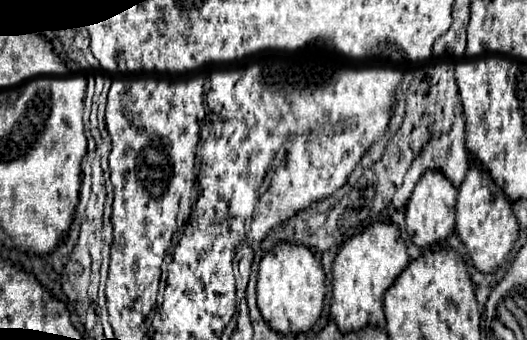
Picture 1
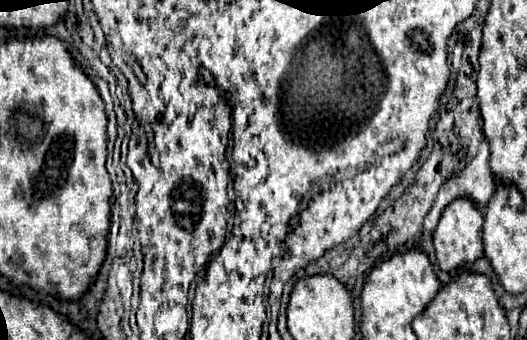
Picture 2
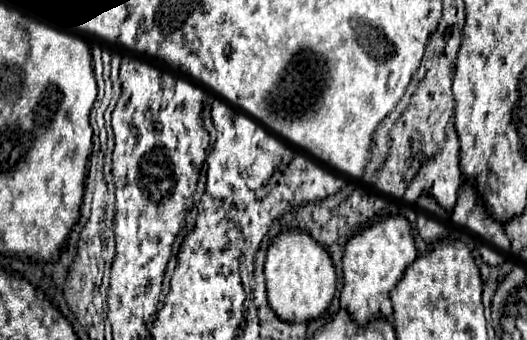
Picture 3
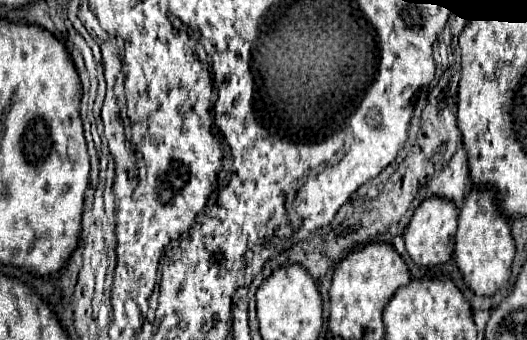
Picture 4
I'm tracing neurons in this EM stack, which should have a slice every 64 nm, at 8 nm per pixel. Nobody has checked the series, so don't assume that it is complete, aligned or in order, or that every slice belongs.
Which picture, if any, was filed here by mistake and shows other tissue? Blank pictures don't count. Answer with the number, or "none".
none

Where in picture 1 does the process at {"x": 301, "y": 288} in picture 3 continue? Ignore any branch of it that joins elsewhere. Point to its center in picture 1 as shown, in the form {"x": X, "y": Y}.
{"x": 291, "y": 294}

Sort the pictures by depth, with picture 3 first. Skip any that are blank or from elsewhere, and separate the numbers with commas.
3, 1, 2, 4

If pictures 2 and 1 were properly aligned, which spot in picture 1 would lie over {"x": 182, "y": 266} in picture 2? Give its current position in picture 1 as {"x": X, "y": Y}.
{"x": 153, "y": 233}

